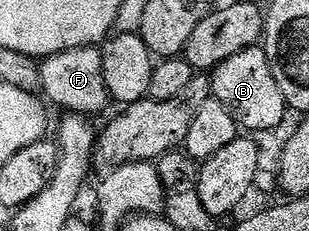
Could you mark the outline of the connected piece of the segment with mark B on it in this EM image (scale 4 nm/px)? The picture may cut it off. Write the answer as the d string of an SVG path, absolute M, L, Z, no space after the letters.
M256 45L245 47L241 52L235 53L234 56L227 57L217 67L211 71L211 95L212 98L219 101L219 105L223 105L223 109L227 109L227 113L231 113L231 117L235 120L238 128L249 131L269 131L265 133L273 133L277 126L285 119L285 111L287 112L287 104L283 93L279 93L279 85L275 85L275 77L271 77L271 65L265 56L264 46Z

